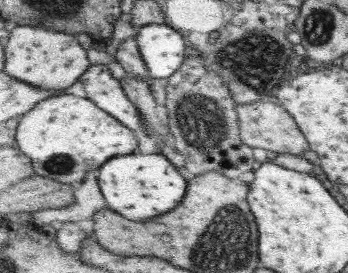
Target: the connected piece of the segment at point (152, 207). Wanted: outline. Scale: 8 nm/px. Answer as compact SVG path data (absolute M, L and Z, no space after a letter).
M161 153L114 157L112 161L108 161L108 165L104 165L104 169L100 169L98 179L108 207L136 221L146 221L160 213L172 211L184 199L188 189L188 183L178 167Z

